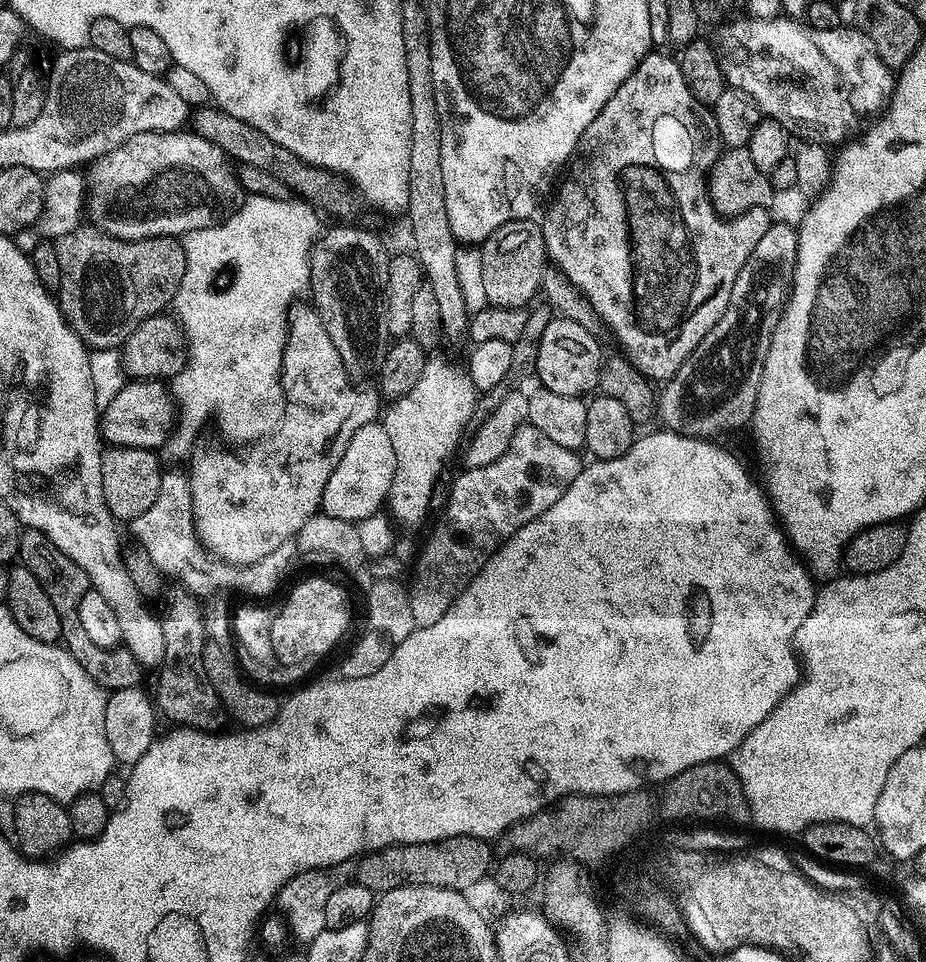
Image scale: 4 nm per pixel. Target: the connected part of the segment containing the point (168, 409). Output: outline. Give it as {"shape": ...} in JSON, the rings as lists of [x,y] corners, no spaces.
{"shape":[[[132,380],[131,382],[125,382],[118,390],[112,401],[102,408],[102,411],[98,416],[98,432],[102,437],[103,443],[108,446],[115,446],[117,448],[147,448],[149,450],[156,450],[156,447],[163,442],[164,439],[169,439],[170,433],[174,428],[174,401],[172,399],[171,391],[161,381],[158,380]]]}

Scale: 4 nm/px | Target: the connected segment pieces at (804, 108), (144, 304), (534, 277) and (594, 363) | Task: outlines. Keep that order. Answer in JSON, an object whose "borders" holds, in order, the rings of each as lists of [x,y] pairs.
{"borders":[[[[783,14],[773,20],[745,20],[737,32],[722,37],[718,43],[720,65],[727,87],[745,92],[761,113],[771,119],[792,130],[801,128],[809,141],[831,146],[836,143],[839,145],[845,139],[843,136],[848,128],[855,126],[859,112],[879,113],[887,105],[894,87],[893,69],[888,68],[882,58],[878,58],[874,42],[870,42],[859,28],[841,26],[834,30],[818,30]]],[[[77,230],[60,236],[54,242],[60,271],[60,312],[89,349],[116,350],[124,345],[130,334],[134,334],[139,324],[146,322],[146,318],[161,315],[171,305],[188,270],[188,253],[184,251],[183,243],[179,239],[170,236],[149,240],[119,240],[113,236],[105,236],[99,230],[84,231]]],[[[535,219],[511,220],[498,226],[498,230],[494,230],[494,234],[490,234],[490,238],[486,238],[478,249],[483,289],[489,305],[524,308],[533,303],[532,299],[537,299],[549,259],[548,248],[544,244],[544,229]]],[[[553,318],[546,330],[542,330],[542,338],[538,342],[538,354],[534,365],[535,379],[554,394],[587,397],[600,382],[600,342],[590,334],[590,330],[586,330],[586,326],[578,326],[578,322],[570,322],[563,318]]]]}

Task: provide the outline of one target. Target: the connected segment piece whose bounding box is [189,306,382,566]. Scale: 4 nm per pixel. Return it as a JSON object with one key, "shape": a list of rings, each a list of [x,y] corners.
{"shape":[[[293,307],[288,313],[288,337],[284,343],[284,357],[280,370],[280,385],[286,393],[286,403],[283,417],[276,431],[259,442],[252,442],[239,450],[232,450],[236,452],[223,452],[220,448],[208,448],[205,452],[198,453],[192,460],[192,472],[190,471],[189,480],[192,486],[192,521],[196,524],[196,536],[213,556],[225,560],[228,564],[259,565],[269,559],[268,555],[276,554],[280,546],[289,543],[299,533],[300,527],[311,516],[317,515],[321,511],[320,499],[326,490],[326,482],[330,478],[334,466],[338,466],[342,454],[346,454],[346,446],[350,446],[350,438],[354,438],[354,434],[362,426],[377,423],[382,412],[382,397],[375,387],[355,388],[352,385],[355,384],[353,377],[349,376],[348,371],[342,366],[342,358],[338,354],[338,350],[334,350],[334,342],[330,342],[330,334],[326,334],[326,326],[322,326],[322,318],[318,318],[315,307],[300,307]]]}

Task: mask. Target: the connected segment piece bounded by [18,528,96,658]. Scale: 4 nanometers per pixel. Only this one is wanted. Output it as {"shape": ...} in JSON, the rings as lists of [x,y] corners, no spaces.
{"shape":[[[24,528],[20,533],[18,560],[22,567],[30,570],[30,574],[34,574],[38,586],[42,586],[42,590],[46,590],[46,598],[50,598],[51,605],[58,612],[63,647],[67,648],[70,655],[77,658],[90,654],[90,650],[94,650],[96,646],[86,636],[76,610],[79,600],[90,589],[86,570],[82,570],[82,566],[78,566],[78,562],[66,558],[66,554],[62,554],[62,550],[58,550],[58,546],[54,546],[54,542],[50,542],[50,538],[46,538],[46,534],[33,528]]]}

